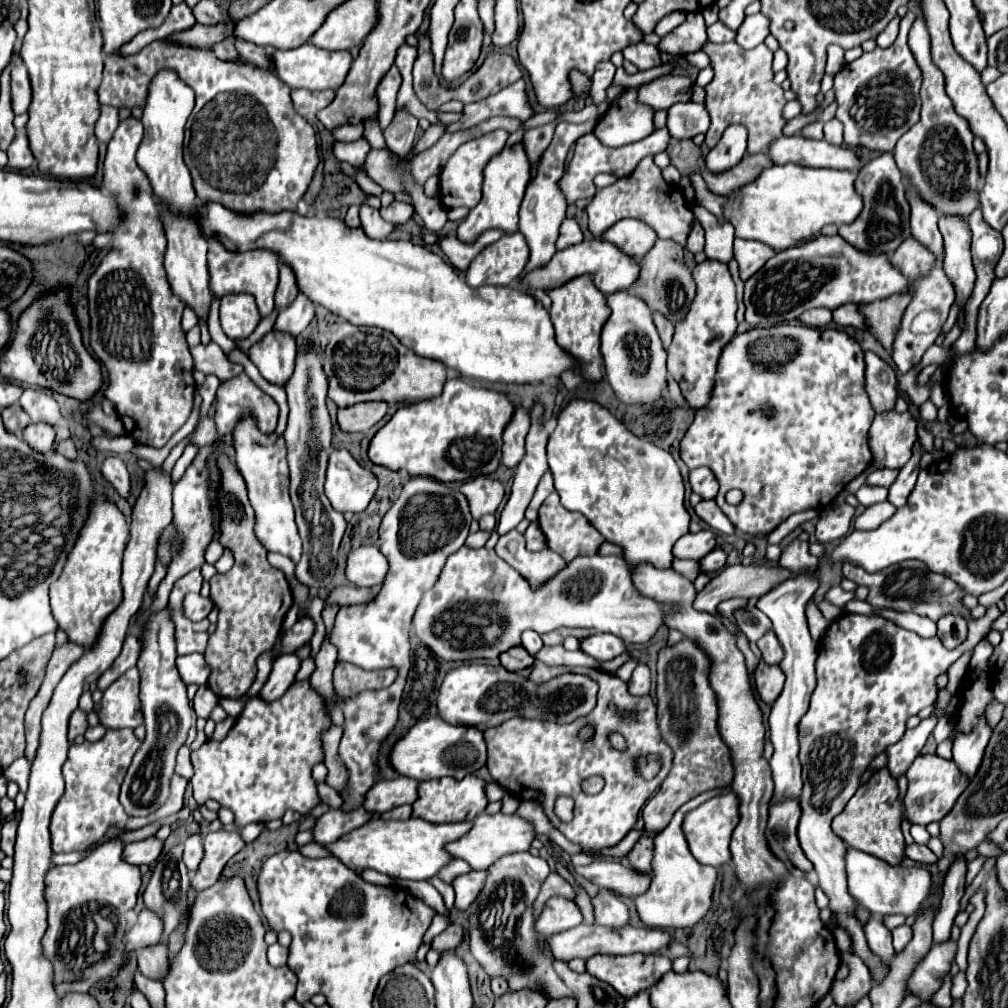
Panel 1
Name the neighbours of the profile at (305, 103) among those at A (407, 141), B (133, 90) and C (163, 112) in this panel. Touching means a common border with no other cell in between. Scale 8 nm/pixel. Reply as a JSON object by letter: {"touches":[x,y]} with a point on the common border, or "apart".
{"A":"apart","B":{"touches":[295,108]},"C":"apart"}

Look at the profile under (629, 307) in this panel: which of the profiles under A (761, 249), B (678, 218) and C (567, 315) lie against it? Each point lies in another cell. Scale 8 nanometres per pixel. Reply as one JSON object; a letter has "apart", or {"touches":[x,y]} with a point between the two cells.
{"A":"apart","B":"apart","C":{"touches":[601,331]}}

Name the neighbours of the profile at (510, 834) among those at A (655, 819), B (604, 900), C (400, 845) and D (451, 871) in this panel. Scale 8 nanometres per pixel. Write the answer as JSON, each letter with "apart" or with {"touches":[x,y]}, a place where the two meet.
{"A":"apart","B":"apart","C":{"touches":[457,840]},"D":{"touches":[465,861]}}

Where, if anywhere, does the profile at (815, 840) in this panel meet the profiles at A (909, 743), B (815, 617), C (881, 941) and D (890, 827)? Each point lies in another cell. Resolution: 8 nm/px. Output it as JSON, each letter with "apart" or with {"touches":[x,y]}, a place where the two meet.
{"A":{"touches":[898,741]},"B":{"touches":[824,632]},"C":{"touches":[871,948]},"D":{"touches":[838,814]}}

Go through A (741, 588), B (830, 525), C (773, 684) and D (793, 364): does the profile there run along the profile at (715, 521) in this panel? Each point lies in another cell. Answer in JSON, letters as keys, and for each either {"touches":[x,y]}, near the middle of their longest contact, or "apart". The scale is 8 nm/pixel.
{"A":"apart","B":"apart","C":"apart","D":{"touches":[726,516]}}

